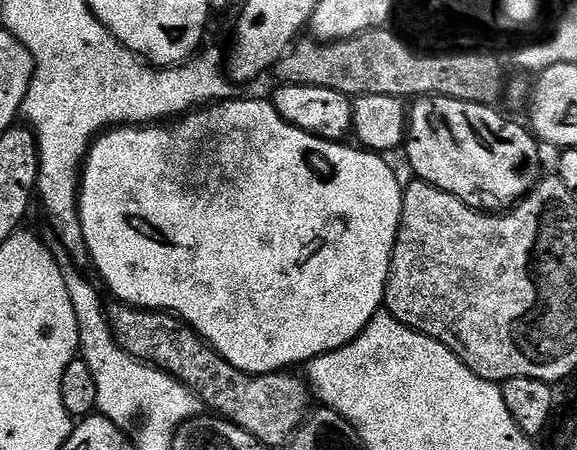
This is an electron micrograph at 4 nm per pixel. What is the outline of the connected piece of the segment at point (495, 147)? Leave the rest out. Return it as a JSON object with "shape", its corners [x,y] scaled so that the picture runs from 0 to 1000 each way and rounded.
{"shape":[[[731,213],[707,251],[705,309],[698,340],[716,371],[716,391],[795,440],[813,462],[849,476],[880,467],[905,444],[939,398],[939,322],[908,273],[880,267],[860,238],[790,222],[780,213]]]}

